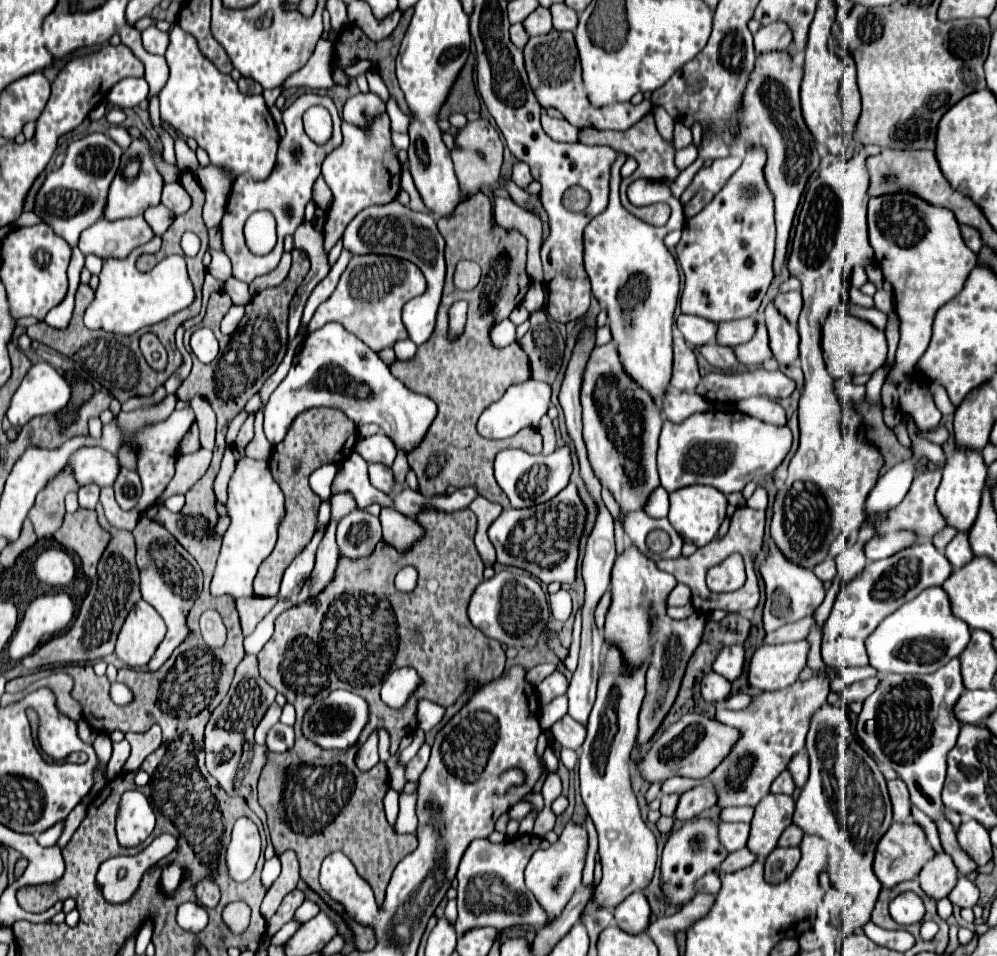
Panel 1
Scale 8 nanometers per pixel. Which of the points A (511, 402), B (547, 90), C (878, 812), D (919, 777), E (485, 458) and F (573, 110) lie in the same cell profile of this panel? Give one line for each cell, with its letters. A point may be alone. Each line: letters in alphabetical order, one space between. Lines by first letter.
A
B F
C
D
E

